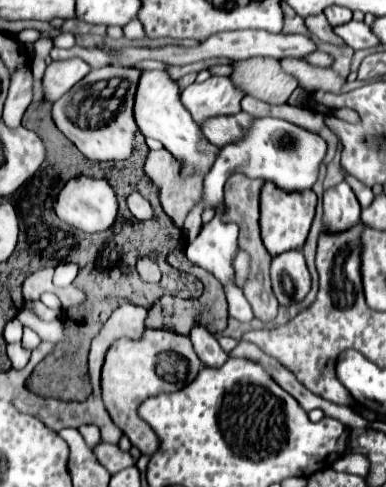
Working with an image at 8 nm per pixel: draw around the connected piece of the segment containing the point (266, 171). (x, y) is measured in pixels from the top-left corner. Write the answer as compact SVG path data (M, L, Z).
M275 117L257 119L253 123L251 131L241 141L229 143L219 151L219 159L211 167L211 171L207 173L207 179L205 179L203 203L199 203L199 207L195 207L195 211L191 211L191 215L187 215L187 221L183 227L183 235L185 235L187 243L191 243L201 231L203 209L215 207L217 203L221 203L223 183L227 181L227 177L231 173L243 171L253 179L273 181L283 191L303 191L303 189L311 189L315 185L315 181L319 177L319 165L321 165L325 153L327 153L325 139L313 131L307 131L285 119L275 119Z

